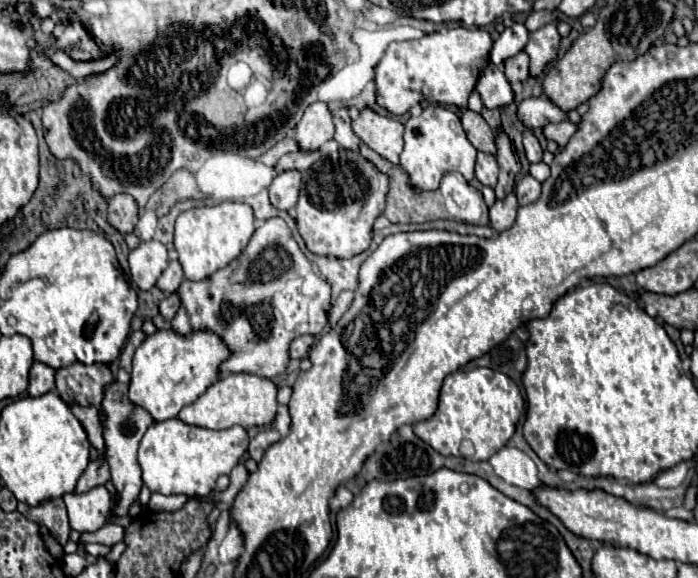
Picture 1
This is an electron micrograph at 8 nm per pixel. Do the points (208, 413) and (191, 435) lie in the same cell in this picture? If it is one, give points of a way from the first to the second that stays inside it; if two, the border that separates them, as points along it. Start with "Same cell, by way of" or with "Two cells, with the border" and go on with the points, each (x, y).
Two cells, with the border (178, 416), (178, 419), (181, 419), (188, 425), (205, 427), (211, 430), (229, 429), (234, 425), (241, 425), (244, 429), (248, 430)

